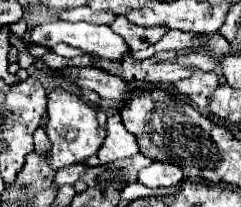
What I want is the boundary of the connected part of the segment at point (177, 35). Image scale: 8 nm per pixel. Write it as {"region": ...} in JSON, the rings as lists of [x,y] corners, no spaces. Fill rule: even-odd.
{"region":[[[170,30],[162,40],[158,40],[154,46],[142,50],[142,52],[136,52],[134,58],[136,60],[144,60],[144,58],[150,58],[154,56],[156,52],[162,52],[162,50],[184,50],[184,48],[194,48],[194,38],[192,38],[192,32],[182,32],[182,30]]]}

